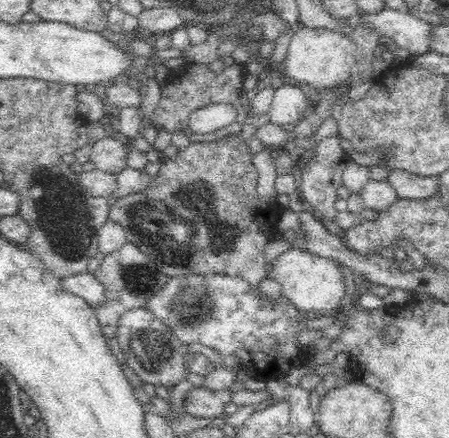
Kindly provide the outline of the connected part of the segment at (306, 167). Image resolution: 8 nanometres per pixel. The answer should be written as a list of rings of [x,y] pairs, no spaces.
[[[339,135],[323,138],[314,149],[315,157],[311,161],[298,160],[298,189],[303,199],[311,204],[314,212],[320,218],[330,219],[336,223],[337,211],[334,205],[337,197],[337,189],[343,185],[342,175],[348,163],[348,155],[341,147]]]

